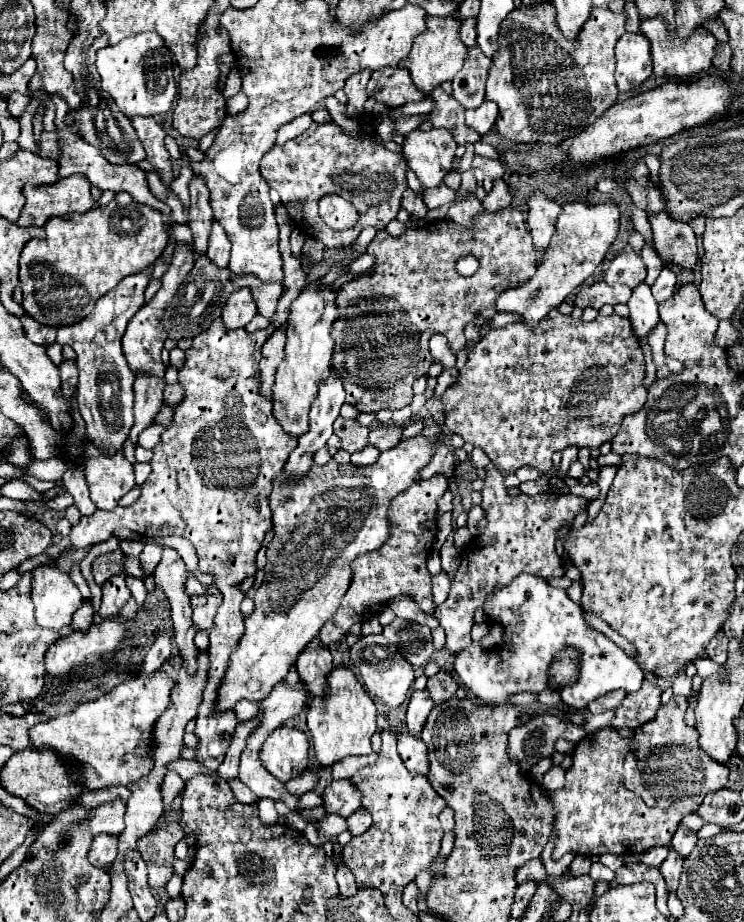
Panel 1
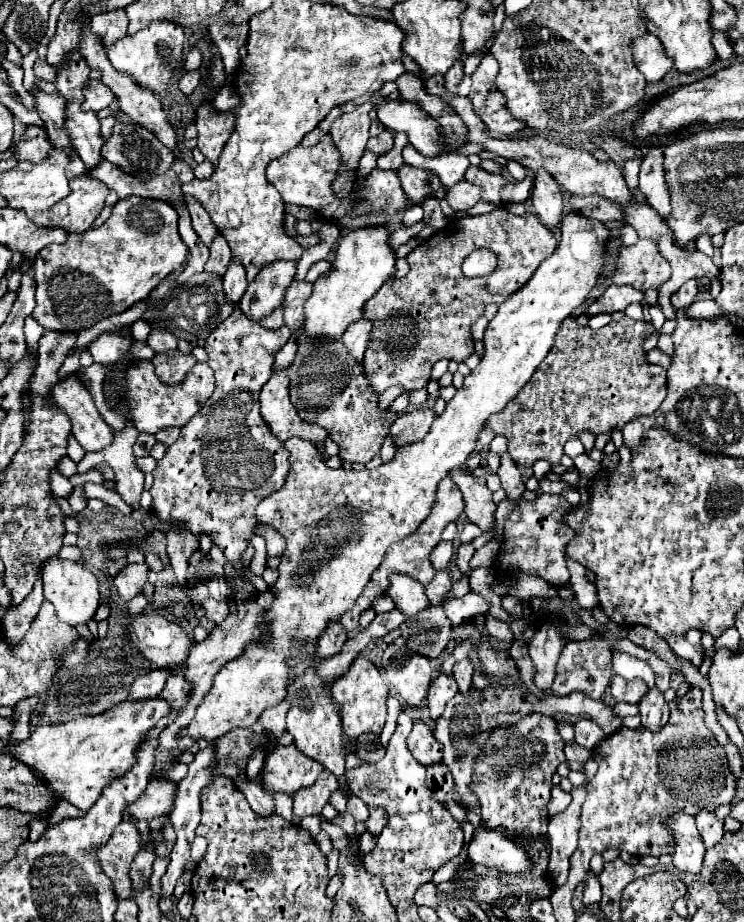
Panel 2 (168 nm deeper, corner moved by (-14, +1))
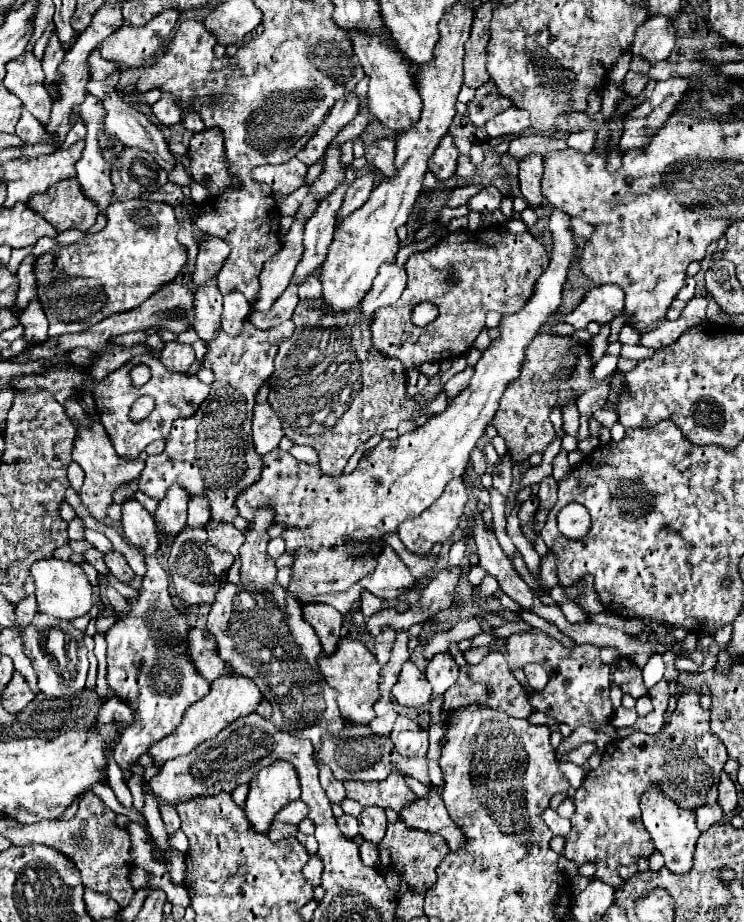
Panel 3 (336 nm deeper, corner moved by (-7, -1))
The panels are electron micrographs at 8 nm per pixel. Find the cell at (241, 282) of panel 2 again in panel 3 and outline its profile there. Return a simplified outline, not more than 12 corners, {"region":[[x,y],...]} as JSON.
{"region":[[240,293],[224,295],[222,329],[238,335],[250,315]]}

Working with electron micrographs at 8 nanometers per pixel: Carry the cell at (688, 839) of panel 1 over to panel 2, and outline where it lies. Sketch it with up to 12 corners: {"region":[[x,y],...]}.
{"region":[[703,811],[695,815],[705,847],[723,837],[723,819]]}

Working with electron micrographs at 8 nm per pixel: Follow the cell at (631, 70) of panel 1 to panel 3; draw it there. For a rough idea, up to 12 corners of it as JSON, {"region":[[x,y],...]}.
{"region":[[666,17],[636,29],[632,55],[656,65],[674,49],[676,29]]}

